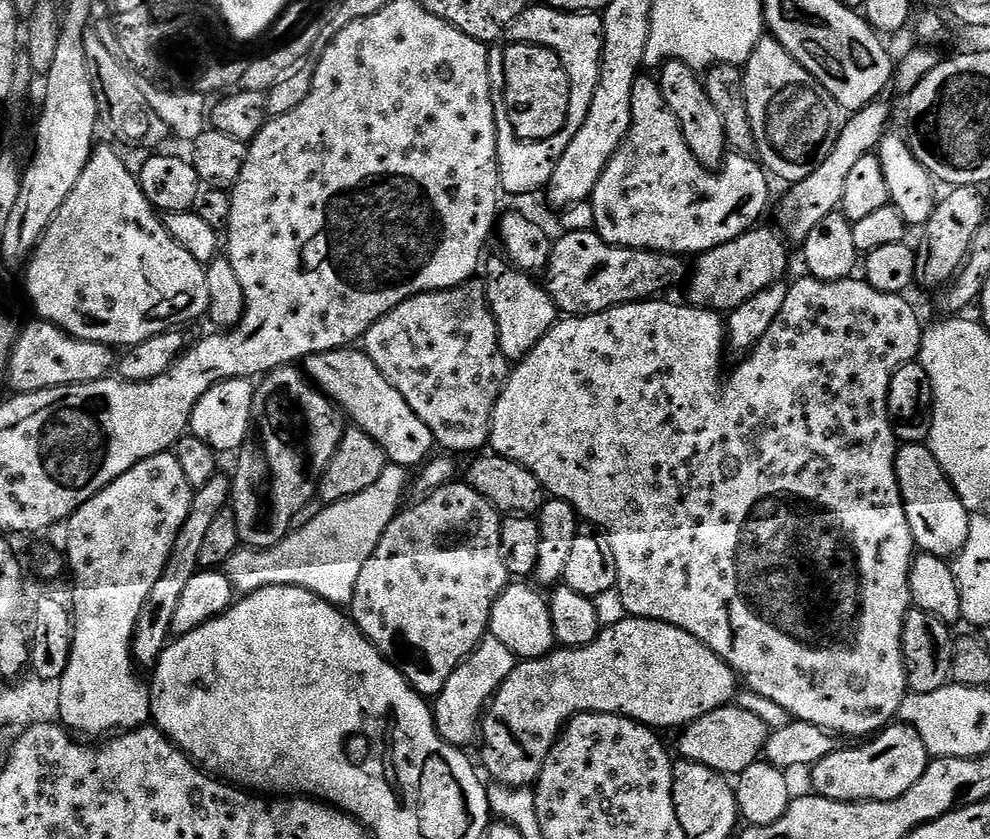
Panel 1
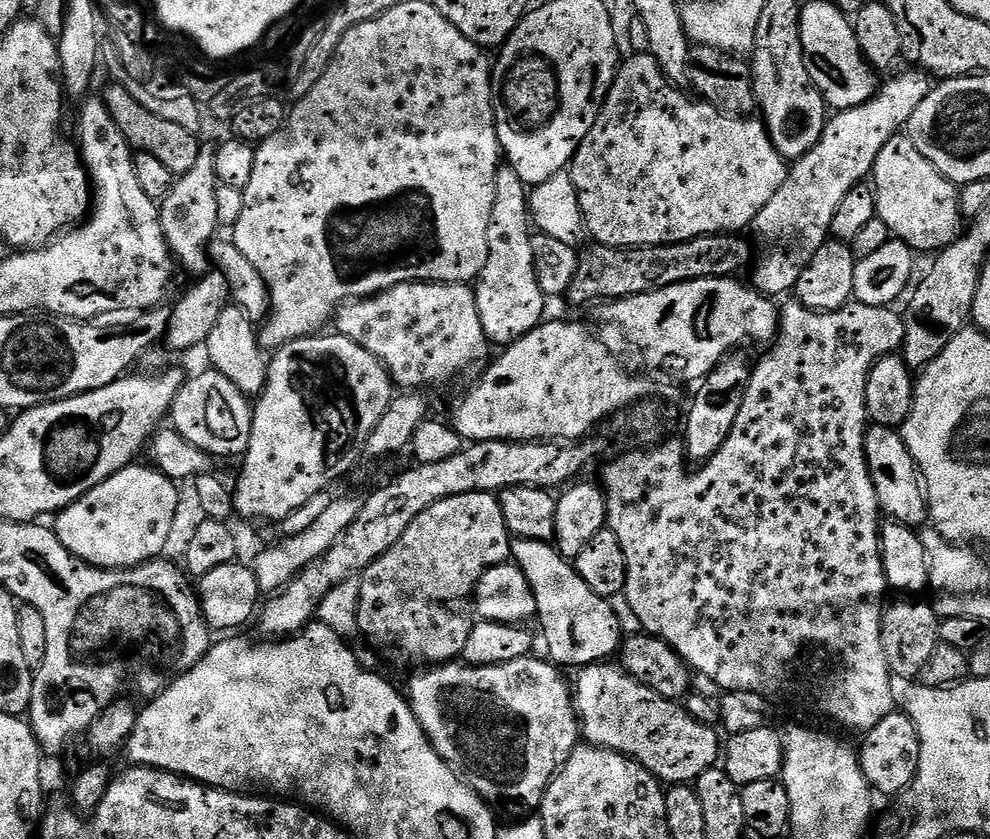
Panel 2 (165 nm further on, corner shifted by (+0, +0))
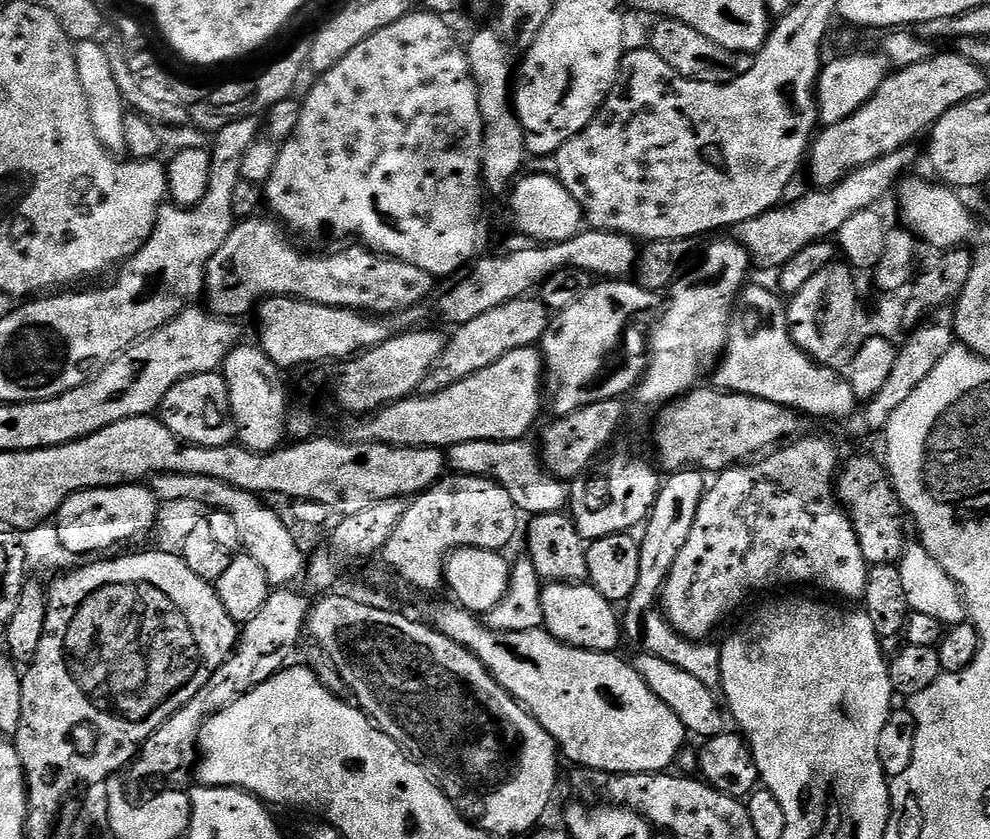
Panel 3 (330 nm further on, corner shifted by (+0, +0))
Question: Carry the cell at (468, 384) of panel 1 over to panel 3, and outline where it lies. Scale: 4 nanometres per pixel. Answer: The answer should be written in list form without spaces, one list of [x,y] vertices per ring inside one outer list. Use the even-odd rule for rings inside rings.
[[[241,219],[233,227],[226,242],[222,242],[222,250],[218,250],[214,258],[210,258],[208,273],[204,279],[206,300],[208,296],[206,307],[217,316],[241,318],[240,316],[246,315],[251,308],[253,311],[260,301],[269,296],[293,296],[295,300],[305,300],[331,308],[353,308],[356,312],[393,318],[399,312],[408,312],[411,308],[418,307],[432,292],[434,277],[426,270],[418,270],[418,266],[410,262],[396,260],[390,255],[363,246],[348,248],[345,252],[332,252],[329,256],[315,256],[312,252],[295,248],[275,219],[260,219]]]

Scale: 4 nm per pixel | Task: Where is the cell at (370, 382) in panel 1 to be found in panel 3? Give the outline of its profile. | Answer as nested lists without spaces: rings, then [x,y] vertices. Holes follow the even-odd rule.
[[[475,440],[458,442],[446,450],[446,464],[457,476],[494,477],[514,498],[514,506],[529,517],[564,512],[570,500],[570,488],[565,481],[552,475],[544,465],[535,443],[522,440]],[[496,472],[496,473],[495,473]]]

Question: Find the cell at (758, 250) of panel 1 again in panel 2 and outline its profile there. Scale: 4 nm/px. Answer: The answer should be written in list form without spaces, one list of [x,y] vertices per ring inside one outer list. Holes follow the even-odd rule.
[[[908,71],[912,72],[894,77],[889,84],[881,83],[876,95],[866,103],[837,111],[824,128],[818,146],[789,167],[788,177],[778,194],[762,206],[754,221],[756,236],[760,239],[760,248],[758,244],[754,256],[754,286],[765,296],[779,298],[795,289],[806,266],[810,266],[810,258],[828,243],[834,214],[838,214],[842,198],[873,175],[878,154],[882,154],[886,144],[907,125],[922,98],[932,92],[934,84],[929,73]]]

